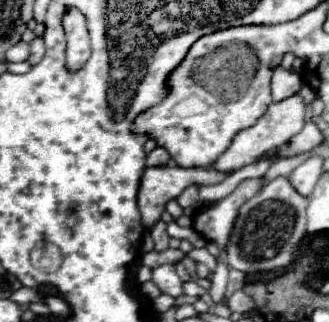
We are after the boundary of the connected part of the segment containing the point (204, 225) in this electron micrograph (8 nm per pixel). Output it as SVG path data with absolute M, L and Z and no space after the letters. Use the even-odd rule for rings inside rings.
M244 180L230 196L226 196L224 200L206 206L204 210L196 212L194 216L194 230L206 238L206 240L214 240L218 242L218 248L224 250L224 246L228 244L234 220L238 216L238 208L250 200L252 196L256 196L262 190L262 180Z

